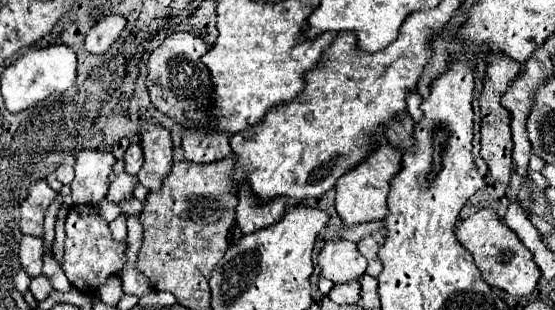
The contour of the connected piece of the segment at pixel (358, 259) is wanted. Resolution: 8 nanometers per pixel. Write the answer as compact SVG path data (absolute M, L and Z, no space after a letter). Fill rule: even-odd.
M348 240L328 242L318 254L318 264L322 268L322 276L332 280L334 284L362 278L368 266L366 258L358 252L358 246Z

